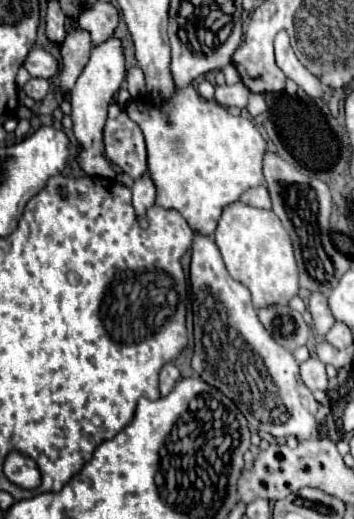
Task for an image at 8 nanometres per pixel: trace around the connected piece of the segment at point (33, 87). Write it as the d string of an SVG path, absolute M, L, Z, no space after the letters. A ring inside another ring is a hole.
M30 78L24 86L24 92L34 98L36 102L40 102L48 92L50 92L50 82L48 80L42 80L42 78Z

